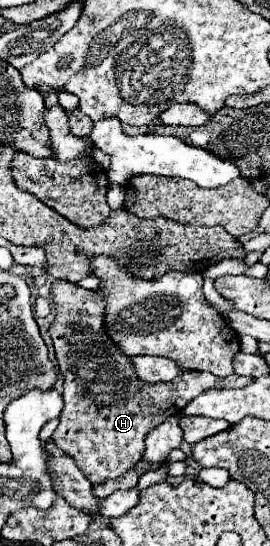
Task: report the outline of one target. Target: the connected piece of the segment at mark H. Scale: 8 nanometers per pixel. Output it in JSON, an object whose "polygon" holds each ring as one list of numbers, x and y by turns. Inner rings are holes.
{"polygon":[[55,279,51,283,51,301,57,315,49,327,49,335,65,377,65,405,59,415,59,427,51,439,63,453,75,459,75,465,93,485,129,473,141,459,145,435,167,417,181,413,185,405,205,389,237,389,253,381,253,377,235,373,231,377,215,377,211,373,185,371,171,383,147,385,135,377,131,359,107,337,103,329,107,301,103,301,103,297,77,283]]}

